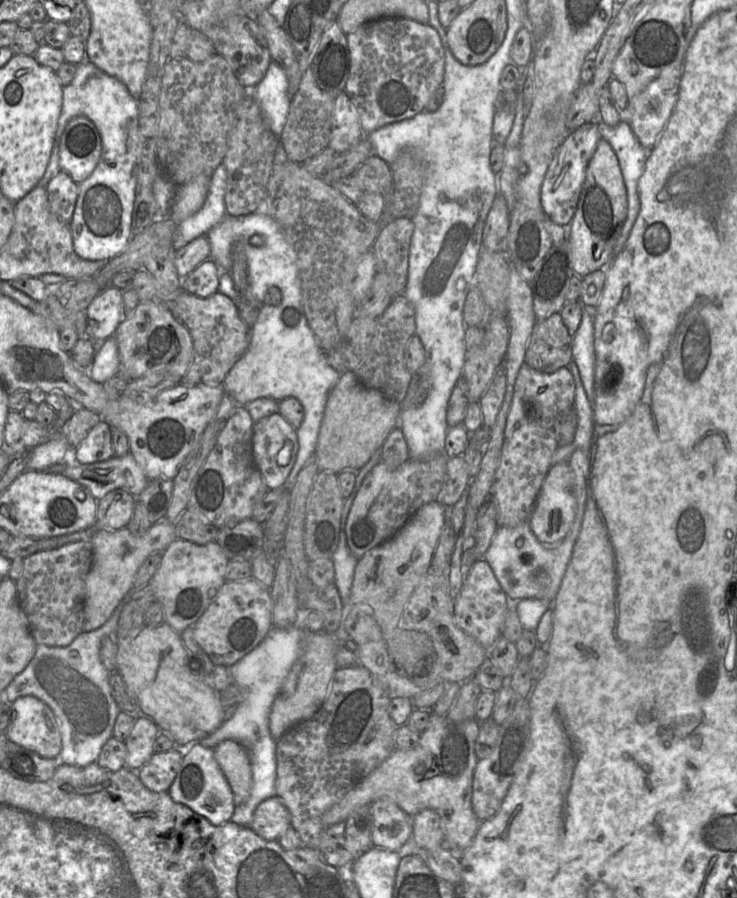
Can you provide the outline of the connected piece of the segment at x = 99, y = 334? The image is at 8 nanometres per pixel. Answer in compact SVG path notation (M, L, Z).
M108 286L97 294L85 310L85 336L92 341L106 340L114 333L124 317L123 291Z

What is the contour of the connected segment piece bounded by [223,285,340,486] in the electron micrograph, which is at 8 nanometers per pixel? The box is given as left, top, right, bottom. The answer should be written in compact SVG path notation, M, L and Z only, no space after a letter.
M250 285L250 291L259 302L258 316L250 329L249 347L226 375L223 389L224 393L241 405L261 397L276 401L293 397L301 403L304 419L296 430L298 452L295 464L286 480L286 486L292 486L307 461L315 456L328 395L339 381L340 373L326 361L307 319L299 318L295 326L290 326L283 321L283 312L291 308L289 306L283 308L279 288L271 287L267 292L268 296L274 298L275 304L272 306L264 306L253 285Z

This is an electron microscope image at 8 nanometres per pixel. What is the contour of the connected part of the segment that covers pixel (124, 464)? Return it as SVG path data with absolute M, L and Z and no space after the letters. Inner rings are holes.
M73 449L68 459L62 462L65 462L67 466L61 474L87 488L96 500L115 489L124 490L137 497L149 481L130 452L124 456L114 456L101 462L81 464L75 460Z

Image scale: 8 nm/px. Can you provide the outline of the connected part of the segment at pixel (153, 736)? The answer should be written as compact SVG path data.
M146 716L136 718L135 724L125 740L127 754L125 766L138 771L155 753L155 742L160 734L156 723Z

